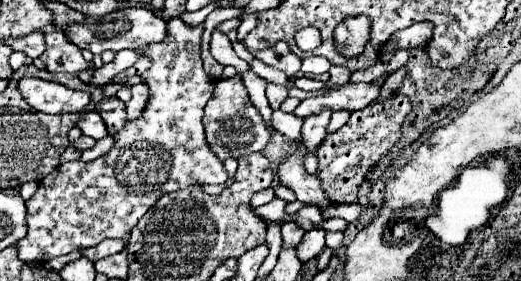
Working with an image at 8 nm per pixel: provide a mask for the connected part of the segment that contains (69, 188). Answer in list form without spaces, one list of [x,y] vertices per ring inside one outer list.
[[[179,16],[171,18],[167,26],[165,42],[151,44],[147,48],[147,56],[153,60],[151,68],[141,74],[149,84],[149,102],[141,118],[135,122],[127,122],[123,130],[119,130],[119,138],[115,136],[115,146],[93,162],[65,162],[57,166],[47,178],[39,182],[39,190],[27,200],[27,236],[19,240],[19,258],[25,262],[49,262],[55,256],[63,256],[75,248],[89,248],[105,238],[127,240],[133,226],[145,212],[163,196],[193,184],[225,184],[227,172],[223,162],[215,158],[203,138],[203,108],[213,92],[213,80],[203,72],[201,62],[201,36],[203,24],[189,26]]]

